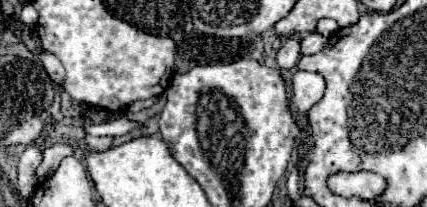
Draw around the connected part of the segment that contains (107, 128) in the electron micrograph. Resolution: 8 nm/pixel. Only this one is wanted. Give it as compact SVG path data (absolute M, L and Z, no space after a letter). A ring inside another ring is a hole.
M124 116L112 122L102 122L102 124L88 124L84 126L86 134L94 134L94 136L122 136L126 132L130 132L132 128L136 128L134 122L126 120Z

